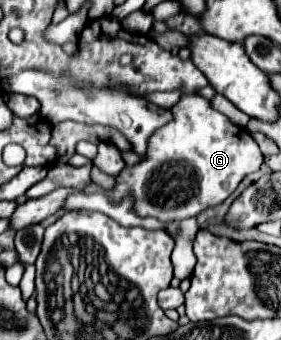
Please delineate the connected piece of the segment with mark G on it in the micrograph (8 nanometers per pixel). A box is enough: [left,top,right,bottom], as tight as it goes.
[79,93,261,223]

